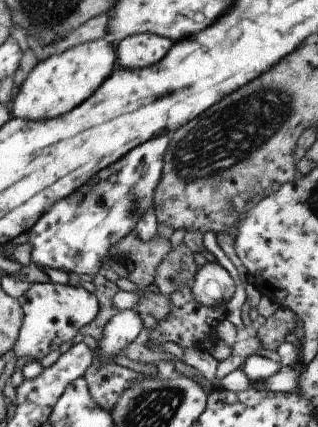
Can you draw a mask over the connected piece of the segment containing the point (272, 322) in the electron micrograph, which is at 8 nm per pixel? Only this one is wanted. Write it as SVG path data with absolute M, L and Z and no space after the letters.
M279 307L279 310L266 318L266 322L258 325L257 338L263 348L275 350L285 342L287 334L293 332L297 326L297 314L289 308Z

